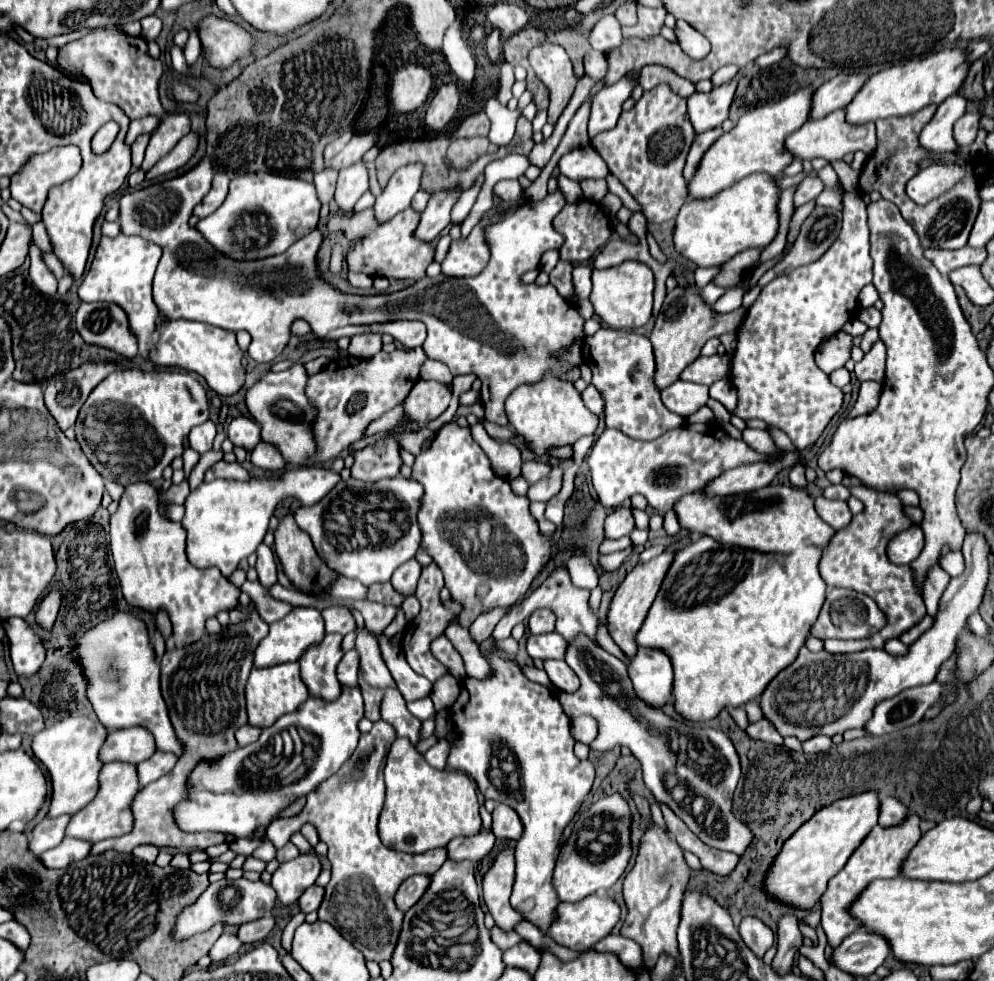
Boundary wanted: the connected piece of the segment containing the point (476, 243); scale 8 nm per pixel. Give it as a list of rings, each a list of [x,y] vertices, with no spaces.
[[[495,216],[493,220],[481,220],[467,238],[451,242],[451,248],[445,256],[445,260],[441,262],[441,270],[445,276],[455,276],[455,278],[475,276],[487,266],[489,248],[483,238],[483,228],[489,222],[495,222],[497,218],[499,216]]]

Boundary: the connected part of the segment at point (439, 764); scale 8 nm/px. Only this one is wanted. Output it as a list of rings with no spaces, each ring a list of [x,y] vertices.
[[[443,740],[443,742],[437,742],[435,746],[431,746],[431,748],[423,754],[423,758],[427,760],[429,766],[433,766],[433,768],[437,768],[437,770],[443,770],[443,768],[445,768],[447,752],[449,752],[449,744],[447,744],[447,740]]]

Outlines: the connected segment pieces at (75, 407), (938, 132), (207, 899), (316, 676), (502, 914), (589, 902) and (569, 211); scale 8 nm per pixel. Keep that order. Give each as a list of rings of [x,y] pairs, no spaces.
[[[85,362],[71,370],[69,378],[51,382],[45,388],[47,410],[51,410],[51,416],[63,432],[75,424],[79,408],[91,390],[111,372],[115,372],[115,366],[109,362]]]
[[[959,94],[943,100],[931,118],[931,122],[919,134],[919,144],[927,152],[953,152],[957,148],[953,140],[953,124],[963,116],[967,100]]]
[[[223,878],[219,882],[209,884],[209,888],[199,896],[199,900],[195,900],[187,908],[183,908],[183,912],[179,912],[179,916],[175,920],[175,928],[171,930],[171,938],[175,942],[183,942],[199,932],[207,932],[215,924],[241,926],[245,922],[253,922],[263,916],[271,916],[273,906],[275,906],[275,890],[269,884],[265,884],[261,880],[251,882],[247,878],[239,878],[239,880]]]
[[[327,634],[315,648],[307,648],[299,656],[301,678],[307,684],[309,696],[321,696],[321,700],[337,700],[341,684],[335,678],[335,664],[341,660],[341,634]]]
[[[505,850],[501,852],[491,870],[483,876],[483,900],[487,910],[491,912],[495,926],[499,926],[505,932],[513,932],[519,922],[523,922],[523,914],[515,912],[509,904],[511,888],[515,882],[515,862],[513,852]]]
[[[601,894],[585,896],[577,904],[559,902],[557,912],[555,912],[555,920],[549,926],[549,936],[561,946],[583,952],[583,950],[591,948],[595,942],[599,942],[603,936],[607,936],[611,932],[611,928],[619,920],[619,912],[621,912],[619,904],[613,898],[607,898],[607,896],[601,896]]]
[[[581,200],[581,202],[565,204],[563,210],[555,216],[553,226],[565,238],[563,246],[559,248],[559,254],[561,254],[561,260],[565,260],[569,264],[583,264],[583,262],[591,260],[605,246],[605,242],[611,238],[609,216],[601,210],[599,204],[595,204],[591,200]]]

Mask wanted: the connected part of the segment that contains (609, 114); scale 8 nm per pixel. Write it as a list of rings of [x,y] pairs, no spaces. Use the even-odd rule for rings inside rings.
[[[621,78],[619,82],[599,90],[593,98],[591,106],[591,118],[589,118],[589,140],[603,132],[609,130],[617,124],[617,118],[621,114],[621,104],[631,96],[633,82],[627,78]]]

